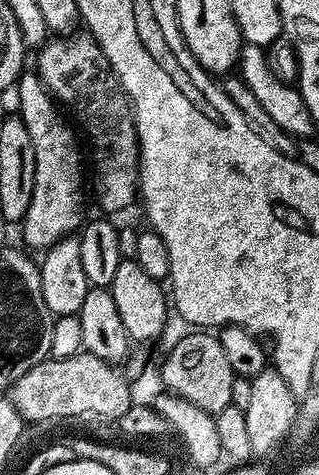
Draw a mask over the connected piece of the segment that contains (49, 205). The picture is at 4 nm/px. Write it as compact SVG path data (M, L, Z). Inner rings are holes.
M24 72L17 82L18 89L17 116L29 131L29 139L33 142L33 159L37 159L37 171L33 171L33 199L29 199L29 209L21 222L22 244L28 250L46 251L64 237L72 236L84 224L83 153L71 130L72 122L67 122L59 114L60 106L43 85L38 72Z

